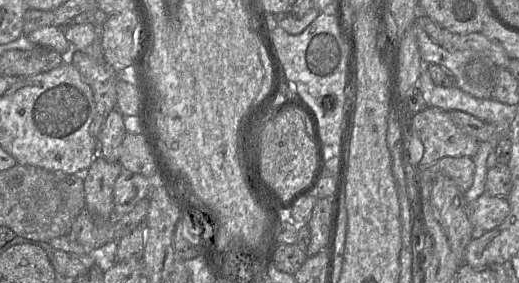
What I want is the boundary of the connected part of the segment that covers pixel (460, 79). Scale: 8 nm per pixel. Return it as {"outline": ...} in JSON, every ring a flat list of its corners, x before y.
{"outline":[[415,24,414,34,423,62,447,68,454,75,456,86,463,92,475,98,492,98,499,67,486,55,473,50,448,51]]}

